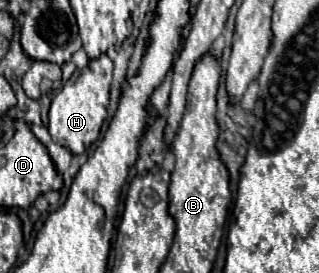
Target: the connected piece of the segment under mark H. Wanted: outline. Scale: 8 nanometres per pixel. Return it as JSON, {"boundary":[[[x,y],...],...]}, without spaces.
{"boundary":[[[106,54],[90,60],[84,70],[74,72],[74,76],[64,84],[62,92],[50,104],[48,132],[56,144],[68,148],[72,154],[84,154],[100,136],[102,124],[108,116],[112,68],[112,60]]]}

